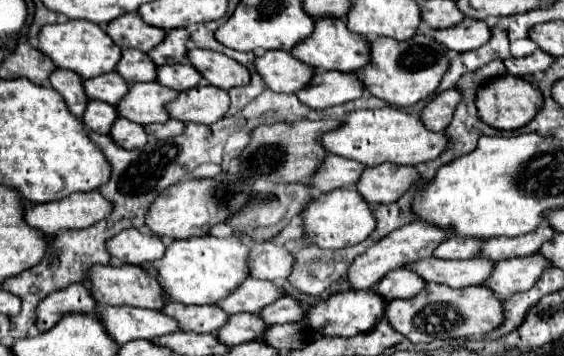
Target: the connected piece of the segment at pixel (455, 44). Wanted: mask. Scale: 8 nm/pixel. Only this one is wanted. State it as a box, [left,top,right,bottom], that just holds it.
[431,18,491,52]

